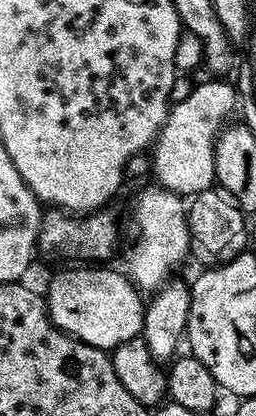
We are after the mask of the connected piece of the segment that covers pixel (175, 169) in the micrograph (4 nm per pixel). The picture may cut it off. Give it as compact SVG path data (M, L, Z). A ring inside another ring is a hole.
M213 78L205 84L197 83L193 92L188 92L180 101L169 107L168 117L160 128L160 135L154 141L151 149L152 172L156 175L155 183L168 192L175 192L181 198L192 198L197 192L206 191L217 183L215 176L215 146L216 138L229 123L228 115L238 108L238 93L231 83L224 78Z

